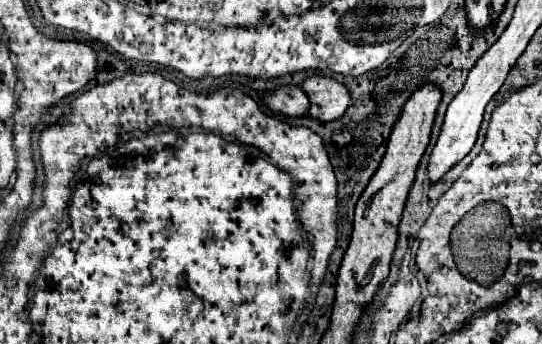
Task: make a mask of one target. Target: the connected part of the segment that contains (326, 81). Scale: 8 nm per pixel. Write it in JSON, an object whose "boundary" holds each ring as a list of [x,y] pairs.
{"boundary":[[[310,77],[302,89],[310,99],[310,115],[318,121],[336,121],[348,109],[350,93],[332,77]]]}

